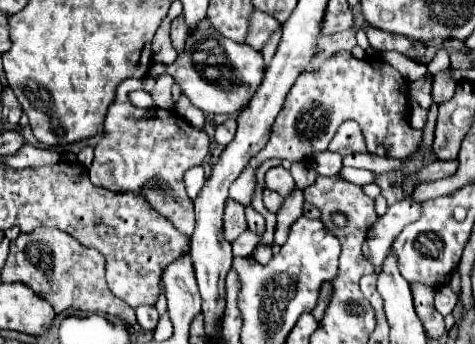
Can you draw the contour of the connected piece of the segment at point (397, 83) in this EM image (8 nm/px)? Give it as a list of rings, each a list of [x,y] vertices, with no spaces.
[[[338,52],[338,56],[332,56],[318,70],[300,74],[300,78],[296,80],[296,84],[292,86],[290,94],[288,94],[288,98],[284,102],[284,108],[280,110],[280,114],[278,114],[278,118],[274,122],[270,142],[266,144],[264,150],[260,150],[248,162],[248,166],[244,168],[240,178],[230,186],[230,198],[240,202],[242,206],[250,206],[254,186],[256,186],[256,176],[254,174],[256,174],[256,170],[260,168],[260,164],[264,160],[280,158],[280,160],[290,160],[290,162],[310,162],[318,152],[324,152],[328,148],[328,144],[334,138],[338,126],[342,122],[346,122],[346,120],[356,120],[360,124],[370,154],[396,158],[396,160],[408,160],[420,150],[424,134],[422,134],[422,130],[410,128],[406,116],[408,116],[408,82],[400,76],[398,70],[394,70],[388,62],[382,62],[382,60],[374,60],[374,58],[358,60],[348,52]]]

